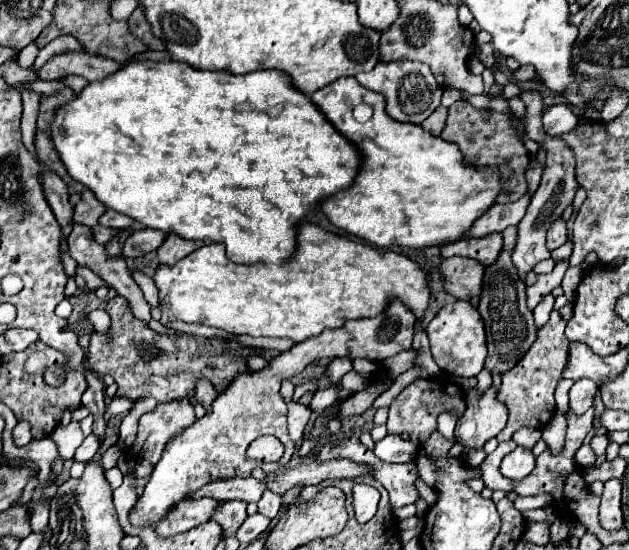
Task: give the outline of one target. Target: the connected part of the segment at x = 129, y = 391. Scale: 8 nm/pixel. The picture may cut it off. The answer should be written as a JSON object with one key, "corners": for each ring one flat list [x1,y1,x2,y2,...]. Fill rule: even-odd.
{"corners":[[115,296,105,304,111,316,111,328,107,334,93,334,89,342,87,362,99,376,111,374,119,386,117,396,127,396,133,402,139,398,153,396,157,402,169,402,175,398,193,396,195,382,207,378,213,388,221,394,239,374,249,374,247,358,259,350,243,346,237,338,205,338,193,334,157,334,145,322,137,320,129,308,129,302],[177,342,177,344,175,344]]}

